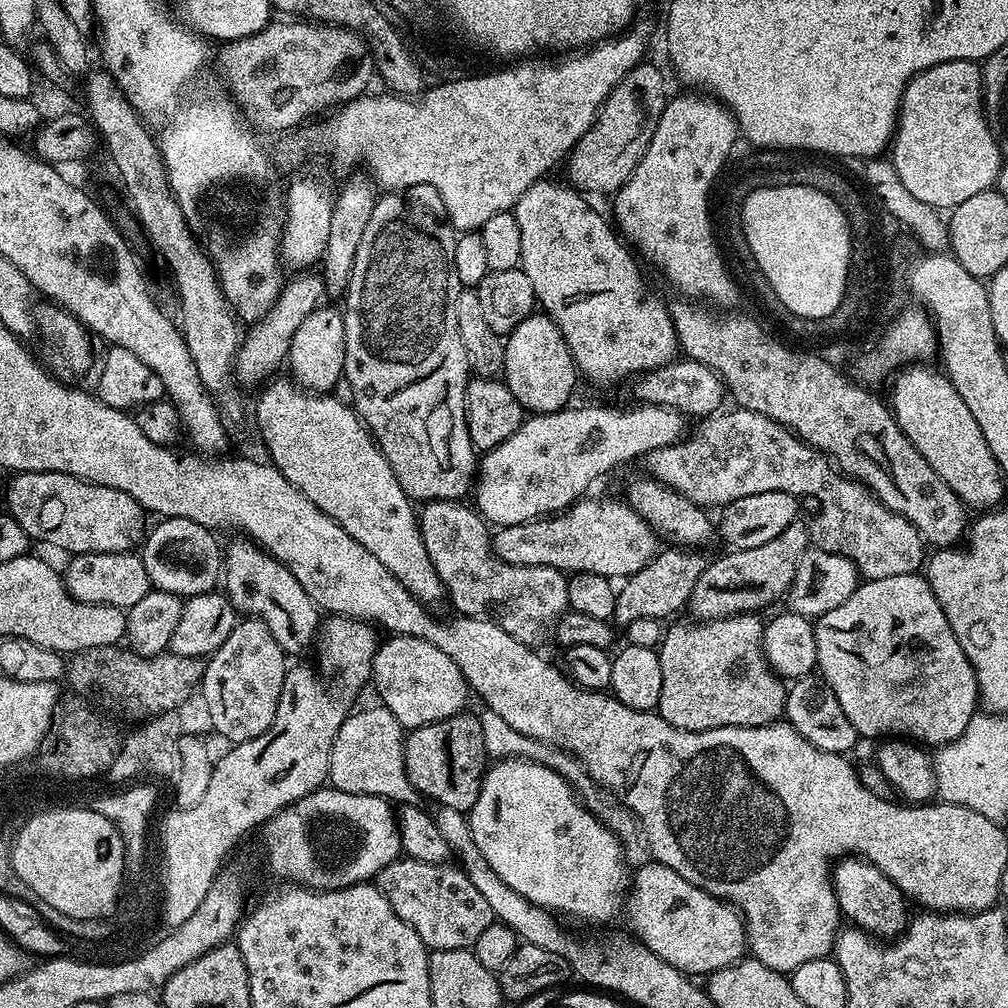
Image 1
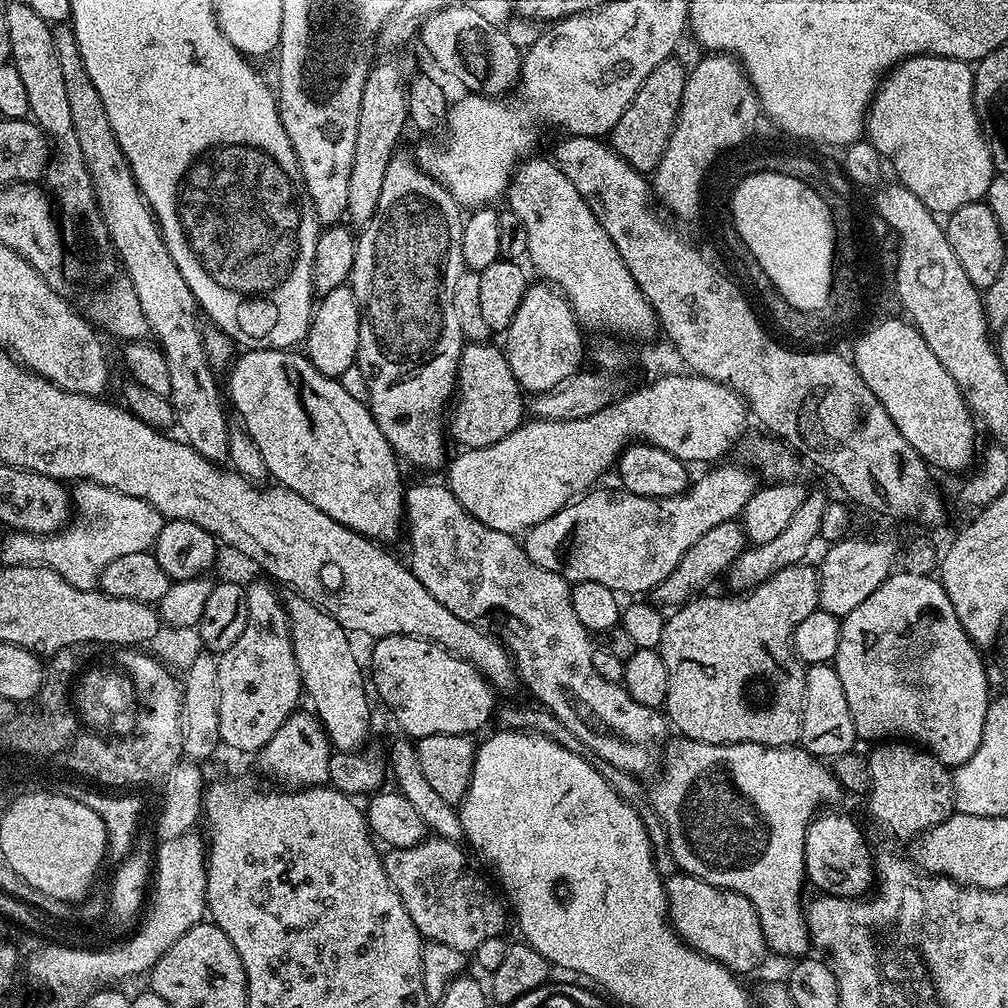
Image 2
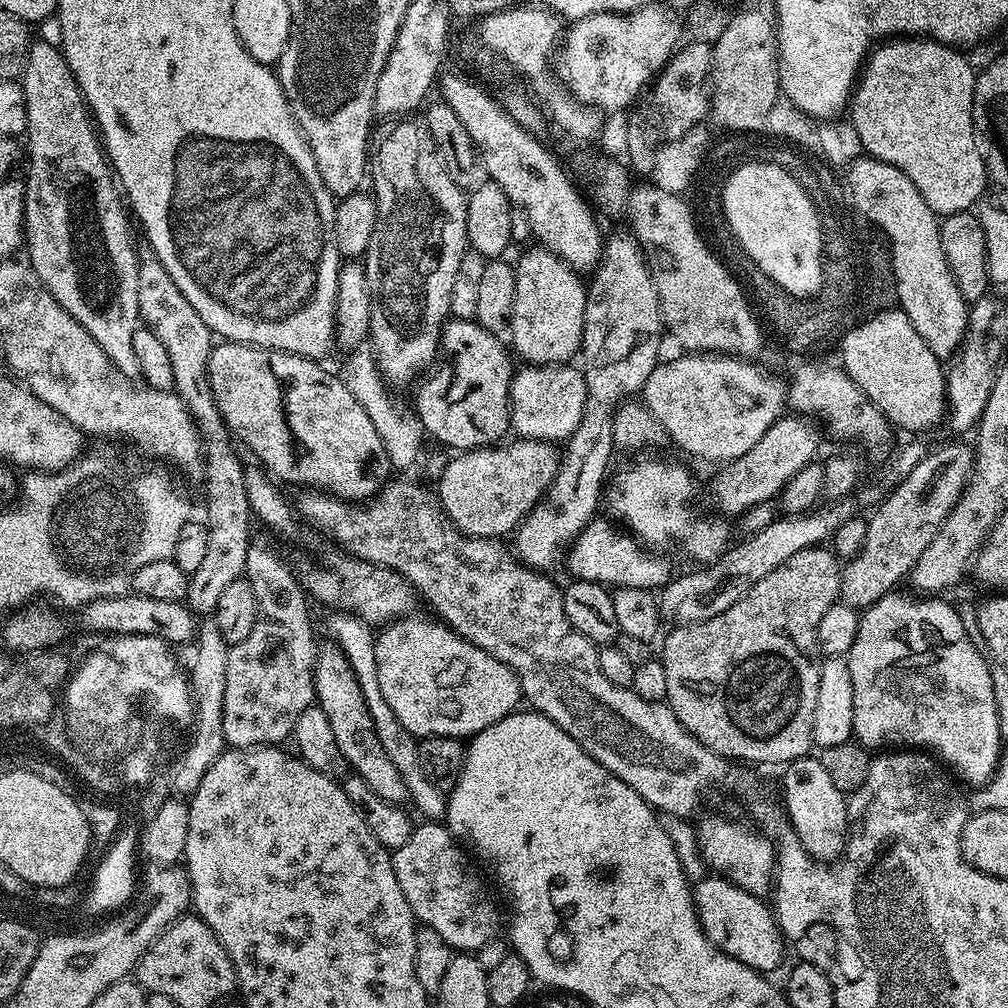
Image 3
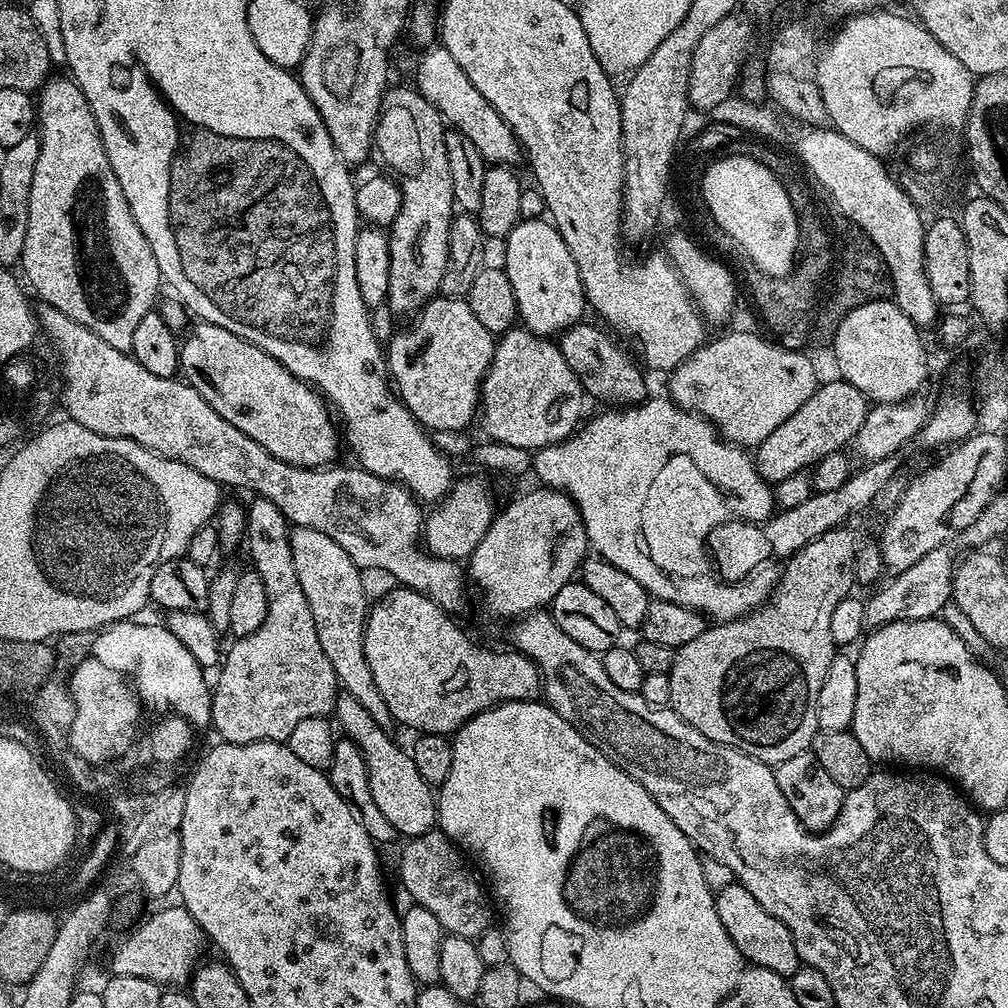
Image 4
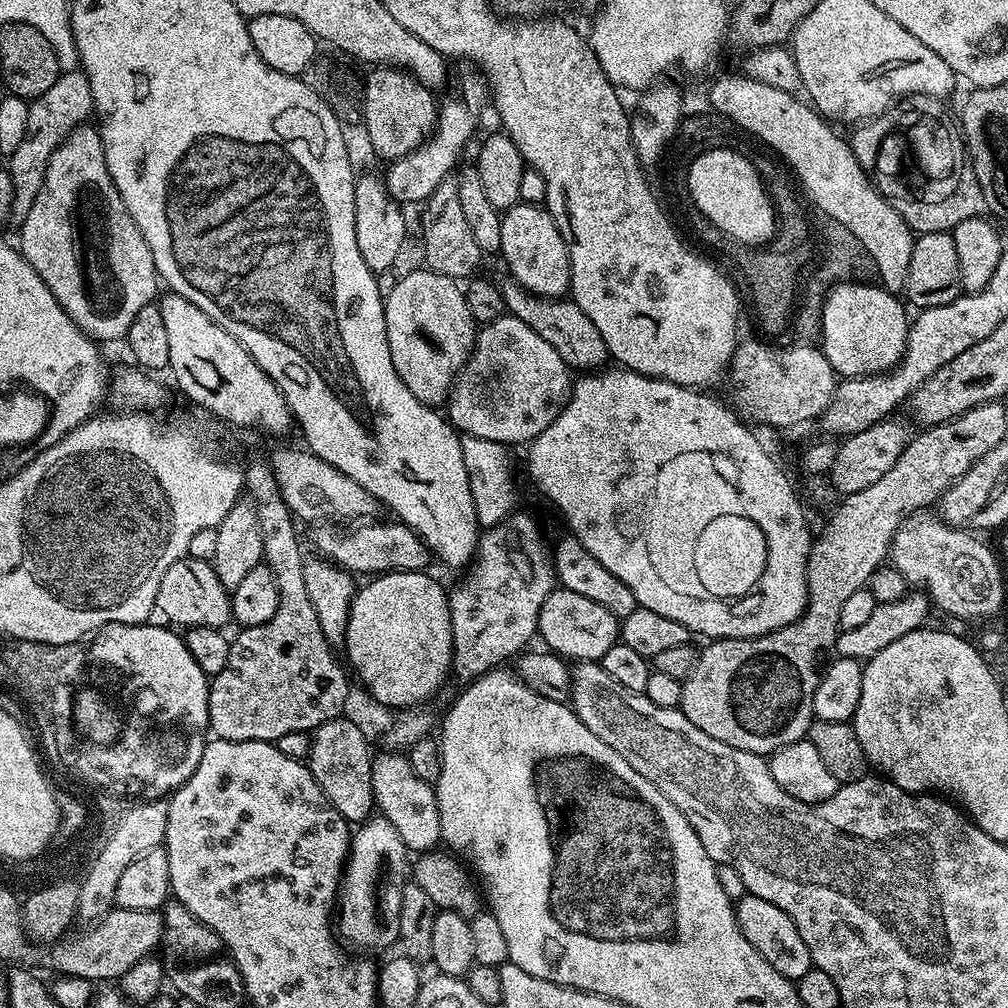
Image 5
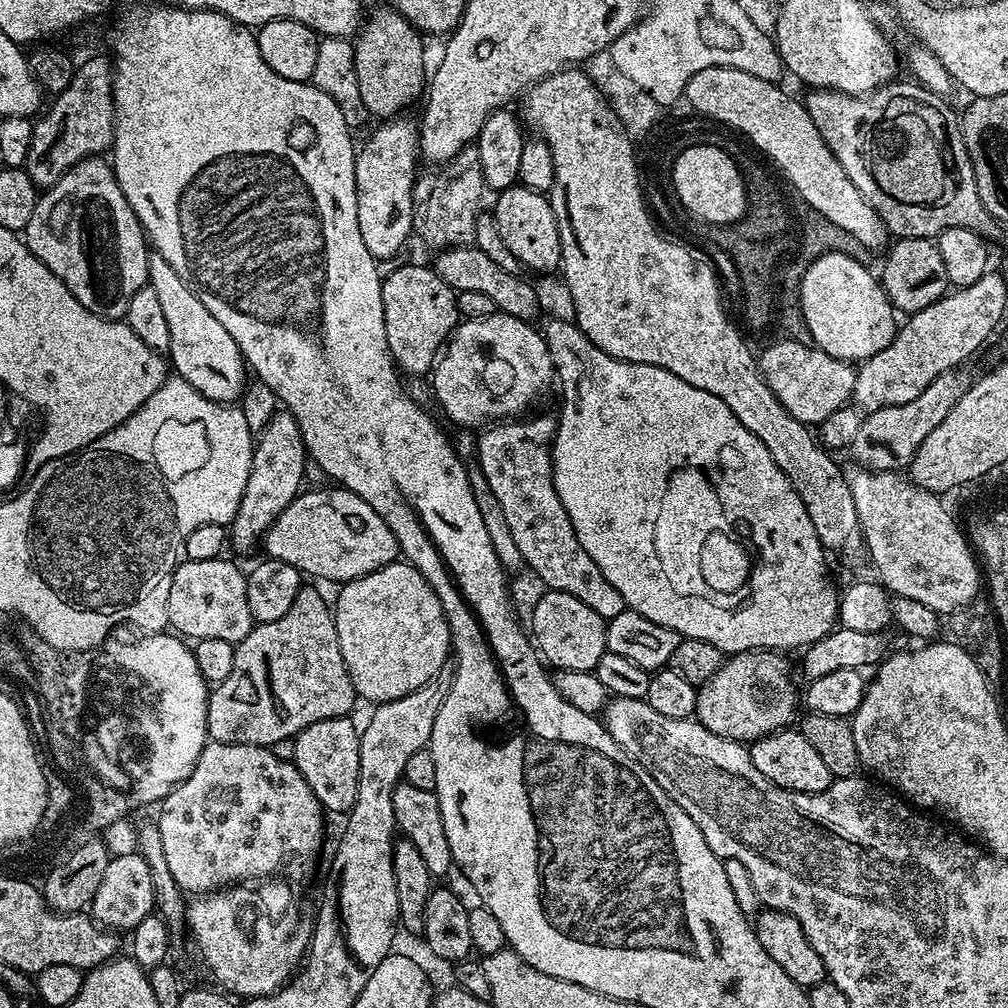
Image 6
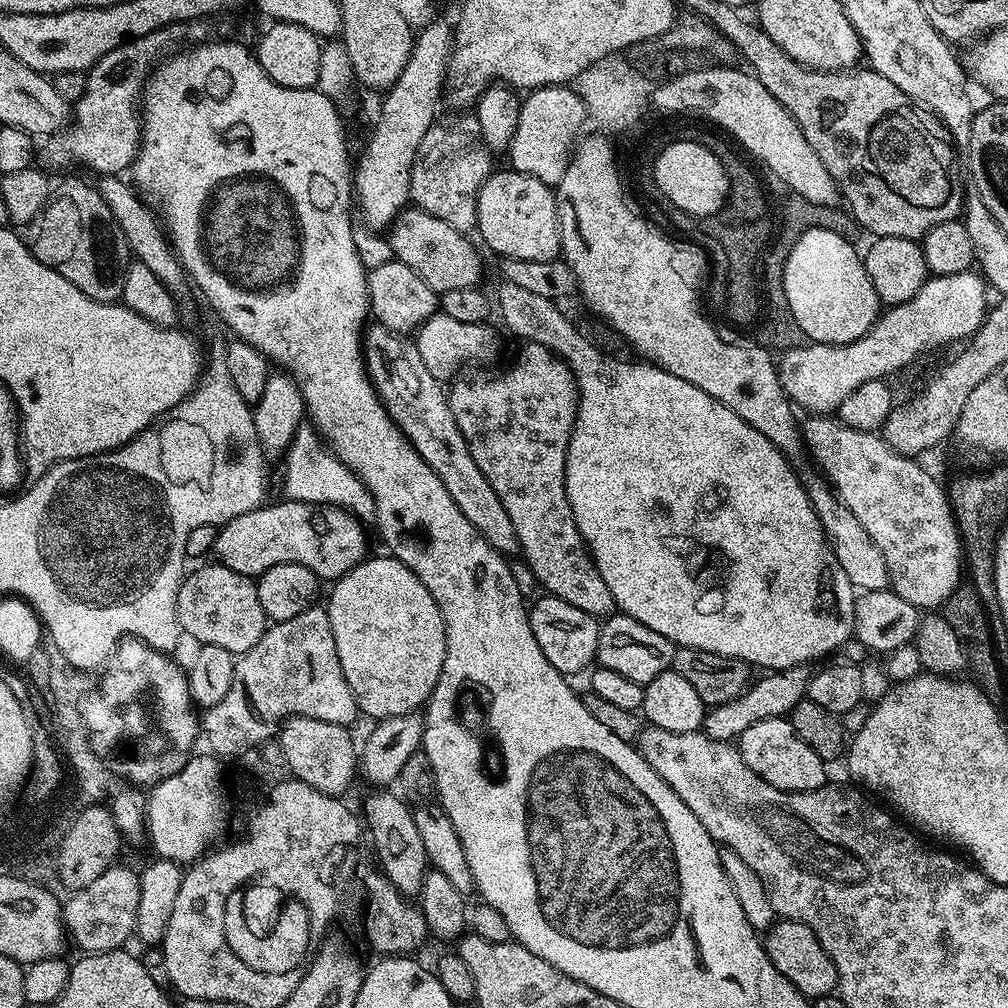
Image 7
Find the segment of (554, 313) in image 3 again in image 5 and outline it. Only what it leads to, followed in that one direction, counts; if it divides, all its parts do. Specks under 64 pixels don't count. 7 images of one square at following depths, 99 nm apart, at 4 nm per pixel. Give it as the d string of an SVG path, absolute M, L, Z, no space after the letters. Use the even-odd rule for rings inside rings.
M515 204L501 215L502 242L499 255L504 256L507 275L527 292L545 298L560 298L571 289L570 254L554 218L539 204Z

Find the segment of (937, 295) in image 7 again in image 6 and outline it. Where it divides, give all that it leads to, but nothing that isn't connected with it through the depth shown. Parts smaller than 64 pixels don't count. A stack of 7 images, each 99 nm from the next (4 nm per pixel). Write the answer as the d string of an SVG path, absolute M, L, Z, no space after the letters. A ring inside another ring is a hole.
M777 339L764 353L759 353L758 363L764 381L770 390L798 418L798 422L819 426L824 419L845 407L852 400L856 381L856 368L847 360L839 360L812 344L799 344L797 340Z

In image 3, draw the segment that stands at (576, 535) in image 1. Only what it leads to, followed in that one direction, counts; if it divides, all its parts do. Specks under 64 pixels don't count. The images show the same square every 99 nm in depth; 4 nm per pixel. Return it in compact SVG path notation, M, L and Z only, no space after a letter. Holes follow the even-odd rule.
M785 414L762 434L759 442L746 450L742 458L727 461L724 468L716 476L712 484L712 500L724 512L729 512L732 518L748 508L757 506L767 500L776 500L784 491L784 487L795 478L798 470L813 463L820 452L820 432L811 419L799 414ZM592 519L567 549L566 568L573 572L571 575L577 580L602 584L612 590L626 586L653 590L663 588L670 579L667 562L662 557L655 556L652 553L655 551L649 550L627 531L619 532L618 529L612 528L611 519L600 519Z

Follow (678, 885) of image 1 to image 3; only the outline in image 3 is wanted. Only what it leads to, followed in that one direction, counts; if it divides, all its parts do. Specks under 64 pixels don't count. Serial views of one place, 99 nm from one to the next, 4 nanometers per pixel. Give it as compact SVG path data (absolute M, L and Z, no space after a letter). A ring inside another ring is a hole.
M709 874L703 880L695 881L692 900L696 904L696 914L700 918L702 930L715 948L722 950L728 956L738 958L738 962L750 966L756 972L765 974L772 974L772 971L783 962L784 948L786 952L785 938L780 932L780 927L776 924L771 907L761 897L742 890L738 885L730 883L719 874Z

